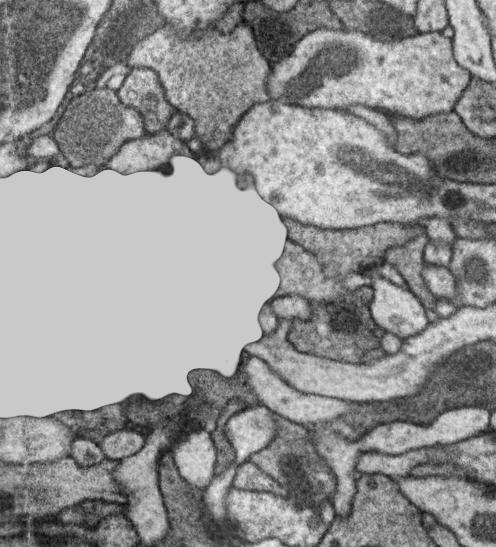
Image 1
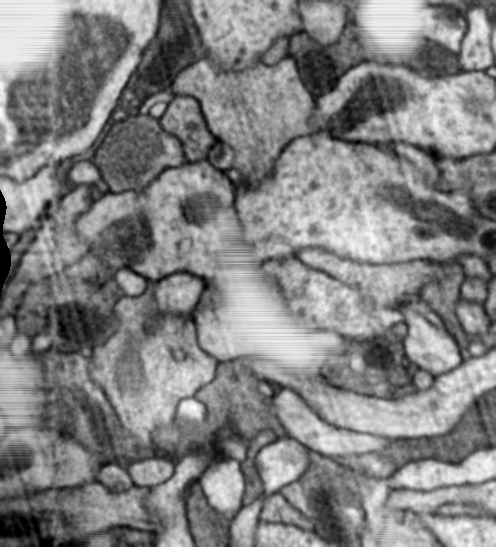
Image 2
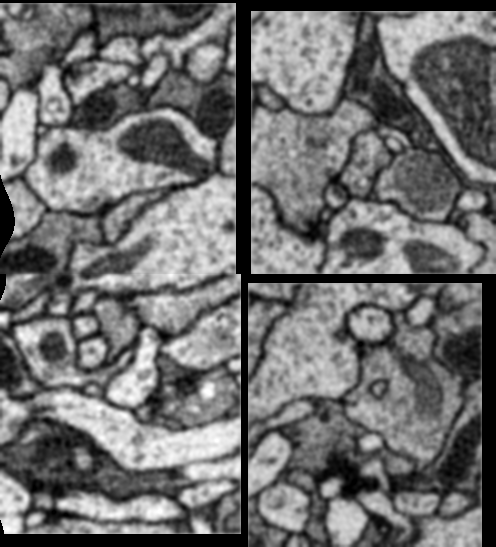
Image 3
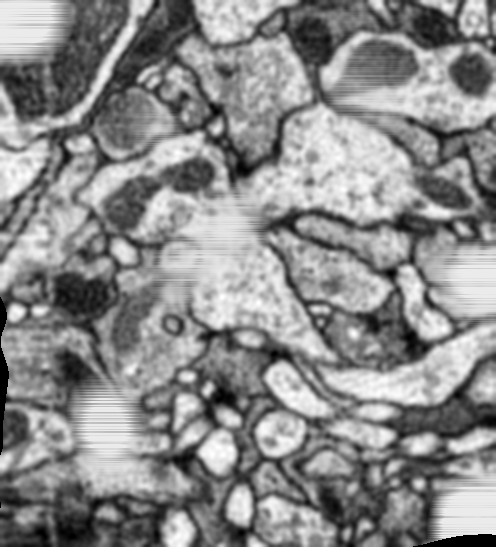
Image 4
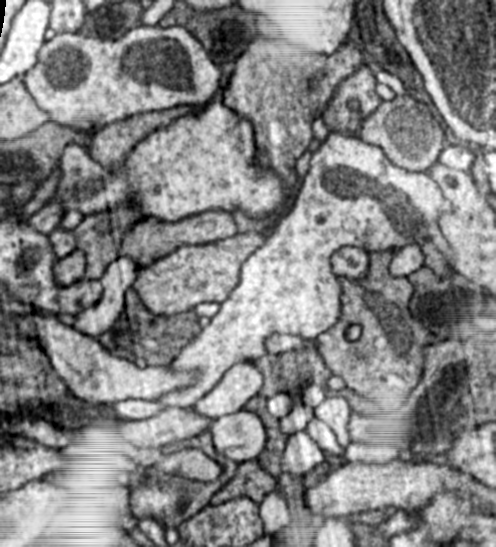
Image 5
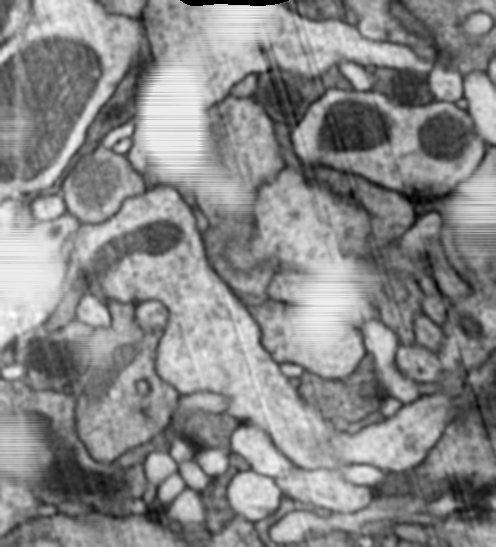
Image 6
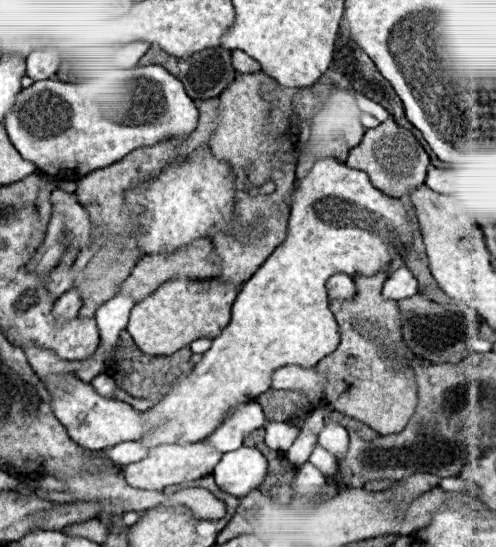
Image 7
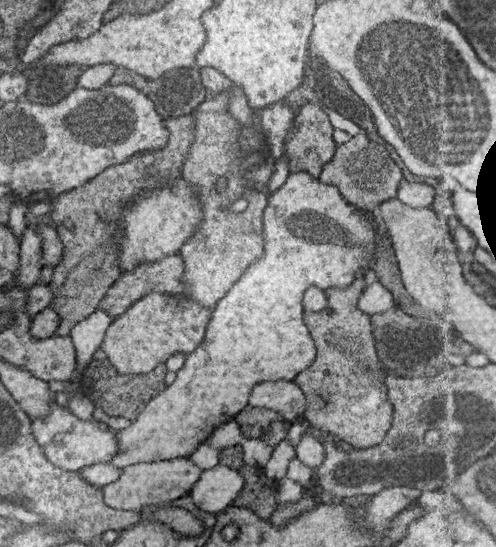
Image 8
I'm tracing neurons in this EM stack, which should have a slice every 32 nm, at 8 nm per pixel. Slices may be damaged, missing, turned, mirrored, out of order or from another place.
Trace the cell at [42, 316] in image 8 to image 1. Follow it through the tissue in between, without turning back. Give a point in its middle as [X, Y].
[442, 284]

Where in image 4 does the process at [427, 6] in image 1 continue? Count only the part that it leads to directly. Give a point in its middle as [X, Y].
[473, 17]

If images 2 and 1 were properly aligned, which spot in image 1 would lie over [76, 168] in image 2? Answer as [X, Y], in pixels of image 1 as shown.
[36, 143]

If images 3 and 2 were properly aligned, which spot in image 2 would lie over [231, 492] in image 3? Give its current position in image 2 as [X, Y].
[343, 466]

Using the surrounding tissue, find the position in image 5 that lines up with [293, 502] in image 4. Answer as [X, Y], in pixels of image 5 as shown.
[223, 504]

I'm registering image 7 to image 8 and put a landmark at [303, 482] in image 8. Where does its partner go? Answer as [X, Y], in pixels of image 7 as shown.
[325, 466]

